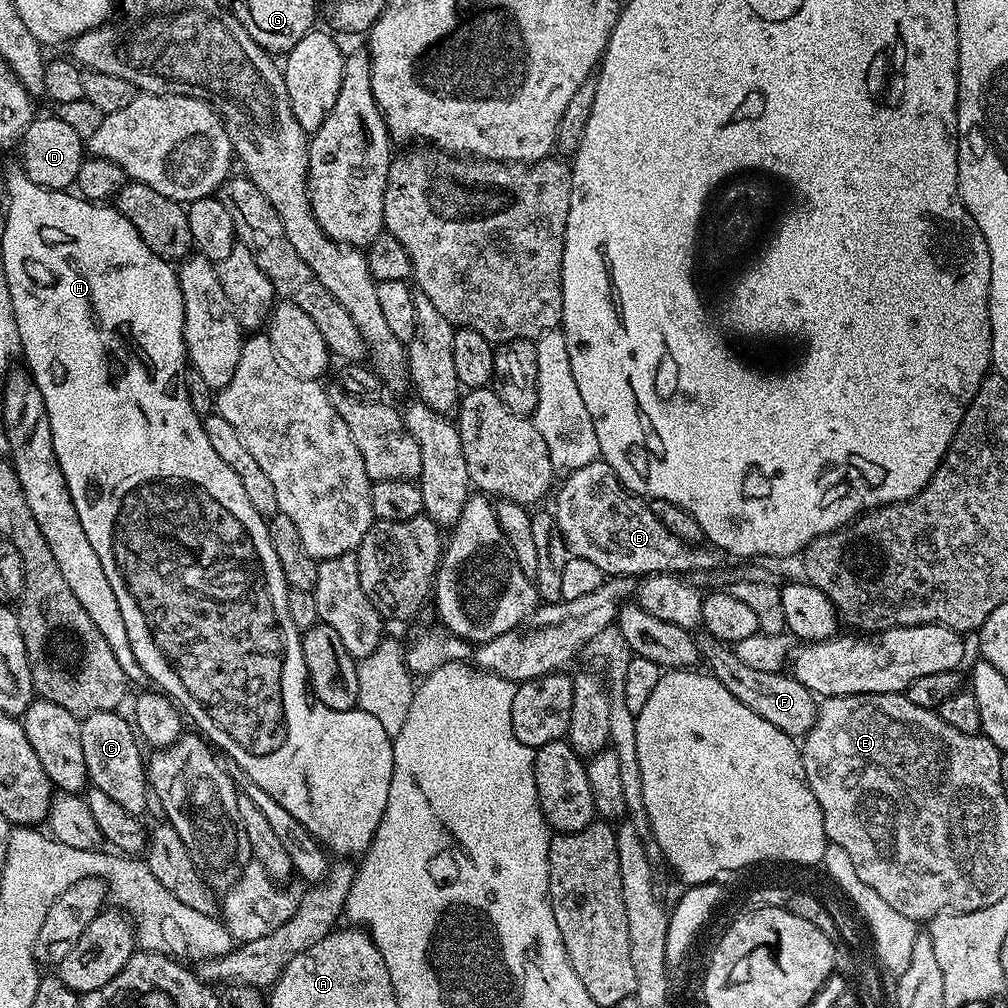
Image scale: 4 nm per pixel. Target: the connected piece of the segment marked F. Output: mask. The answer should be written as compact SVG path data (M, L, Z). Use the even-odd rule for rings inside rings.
M703 628L692 632L692 641L694 646L698 647L701 659L706 664L708 662L709 673L722 682L726 690L734 695L734 698L753 710L754 714L765 718L766 722L770 722L772 726L778 727L783 733L793 738L802 738L812 728L816 720L817 699L794 676L781 671L751 669L741 662L731 645L715 638L714 634L710 634Z

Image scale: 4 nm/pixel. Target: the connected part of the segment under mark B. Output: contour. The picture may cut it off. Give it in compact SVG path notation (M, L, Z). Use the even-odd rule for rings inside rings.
M602 458L567 473L564 485L555 493L554 515L569 556L594 562L605 577L652 576L655 572L691 574L711 572L721 567L720 549L704 544L687 544L670 534L653 514L651 507L636 493L625 488L614 470Z

